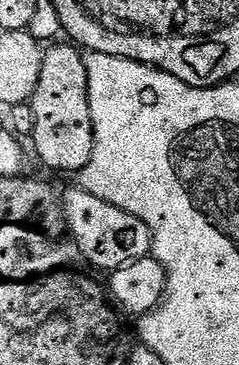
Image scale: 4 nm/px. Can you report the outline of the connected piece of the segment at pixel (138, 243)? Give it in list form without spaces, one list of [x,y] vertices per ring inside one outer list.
[[[79,185],[73,187],[73,191],[63,192],[62,215],[66,220],[66,231],[68,227],[81,257],[90,266],[111,273],[135,259],[147,259],[151,256],[152,234],[146,221],[138,221],[138,217],[94,197]]]

